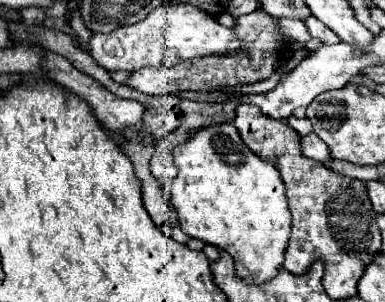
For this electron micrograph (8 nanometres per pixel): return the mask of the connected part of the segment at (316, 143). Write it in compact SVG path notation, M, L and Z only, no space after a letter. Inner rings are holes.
M311 132L307 136L301 136L301 144L303 144L303 154L307 158L313 158L313 160L323 162L323 164L329 162L329 160L333 160L327 144L315 132Z

